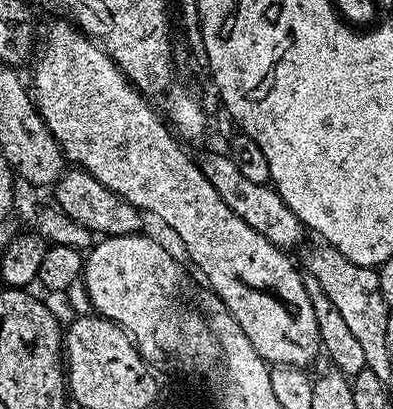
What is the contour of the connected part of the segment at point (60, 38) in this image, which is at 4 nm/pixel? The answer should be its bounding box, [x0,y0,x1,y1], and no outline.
[31,21,322,368]

